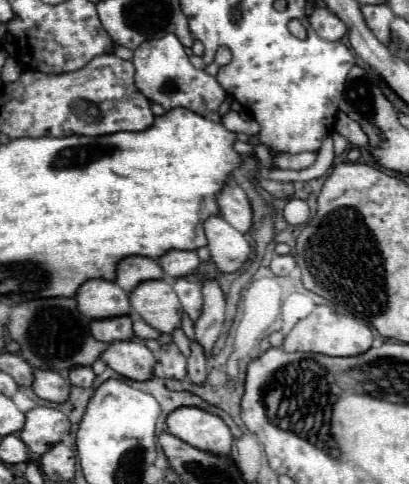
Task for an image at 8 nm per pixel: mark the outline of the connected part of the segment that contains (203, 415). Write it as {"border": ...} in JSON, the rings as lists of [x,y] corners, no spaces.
{"border":[[[179,407],[167,417],[167,425],[169,433],[201,451],[223,457],[231,453],[233,435],[217,415],[197,407]]]}

